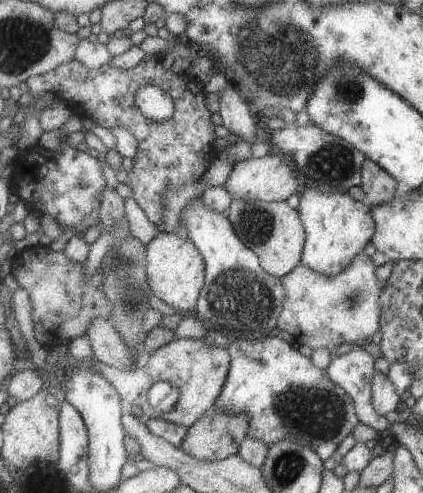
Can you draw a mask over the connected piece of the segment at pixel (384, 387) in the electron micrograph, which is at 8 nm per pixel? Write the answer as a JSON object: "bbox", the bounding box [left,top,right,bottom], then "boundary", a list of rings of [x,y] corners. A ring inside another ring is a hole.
{"bbox":[371,372,401,417],"boundary":[[[374,372],[372,375],[371,404],[380,417],[392,417],[401,413],[400,398],[394,391],[392,381],[384,373]]]}

